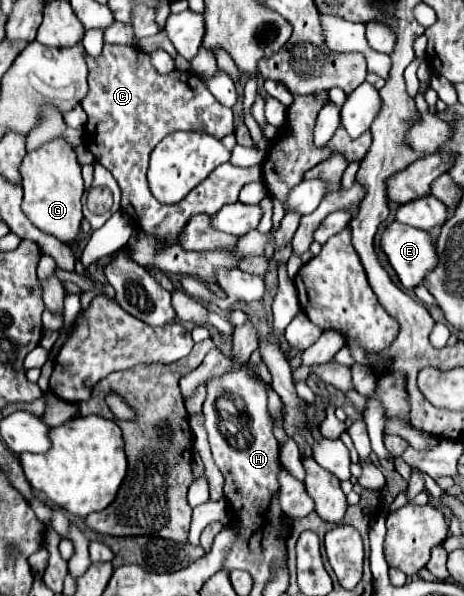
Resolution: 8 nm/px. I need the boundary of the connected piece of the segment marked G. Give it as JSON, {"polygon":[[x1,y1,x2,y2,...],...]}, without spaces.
{"polygon":[[53,139,51,143,41,145,37,151,27,153,19,171,23,177,21,209,27,215,27,219,39,231,53,235,67,245,73,245,79,237,79,223,83,217,81,215,83,177,81,177,81,165,75,159,73,147,63,139]]}

